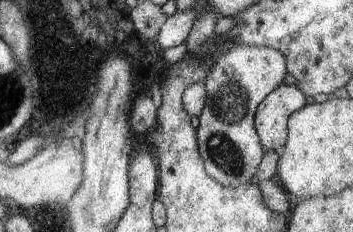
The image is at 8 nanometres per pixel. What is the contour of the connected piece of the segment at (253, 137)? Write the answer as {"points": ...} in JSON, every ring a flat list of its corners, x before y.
{"points":[[236,45,221,54,210,67,204,81,207,90,206,104,198,117,199,126,196,130,199,153,204,159,205,171,210,178,229,187,255,181,255,172,260,161,265,157,266,150,261,145,256,132,254,115,262,100,283,83,286,74,288,74,287,60,282,52,272,47,256,45]]}

